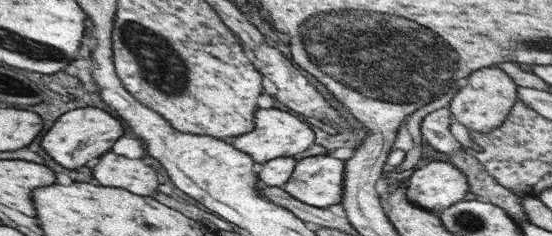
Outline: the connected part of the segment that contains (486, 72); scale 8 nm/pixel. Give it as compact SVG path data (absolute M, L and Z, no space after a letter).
M486 67L471 72L460 82L460 89L450 101L449 109L454 121L460 122L468 130L490 132L506 120L512 107L519 100L517 87L512 78L499 68Z

